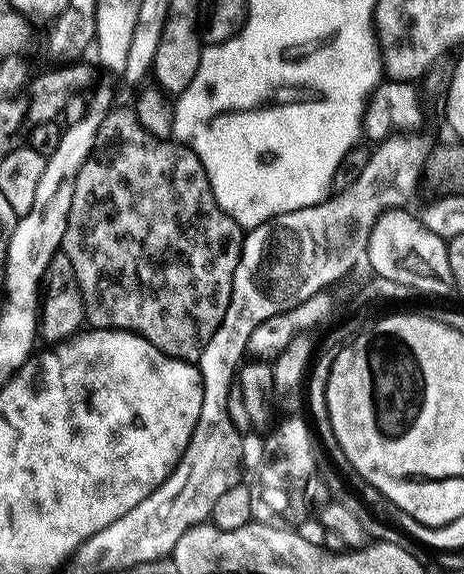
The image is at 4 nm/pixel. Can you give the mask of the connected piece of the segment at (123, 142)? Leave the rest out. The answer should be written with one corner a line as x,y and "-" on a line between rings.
114,107
107,115
107,119
103,119
103,127
99,127
95,147
75,179
71,215
67,215
67,231
63,231
63,243
60,248
60,252
65,253
67,259
71,259
71,267
75,267
75,279
79,279
85,304
86,322
94,329
123,329
126,333
137,333
159,351
166,353
168,357
196,363
203,355
203,347
207,347
207,339
215,335
219,323
223,323
223,315
227,315
227,303
231,303
235,267
239,263
241,244
244,241
245,233
241,225
235,223
235,219
231,219
231,215
219,207
211,191
207,171
203,171
203,163
199,163
195,151
187,148
180,140
162,139
151,135
151,131
141,126
132,108

